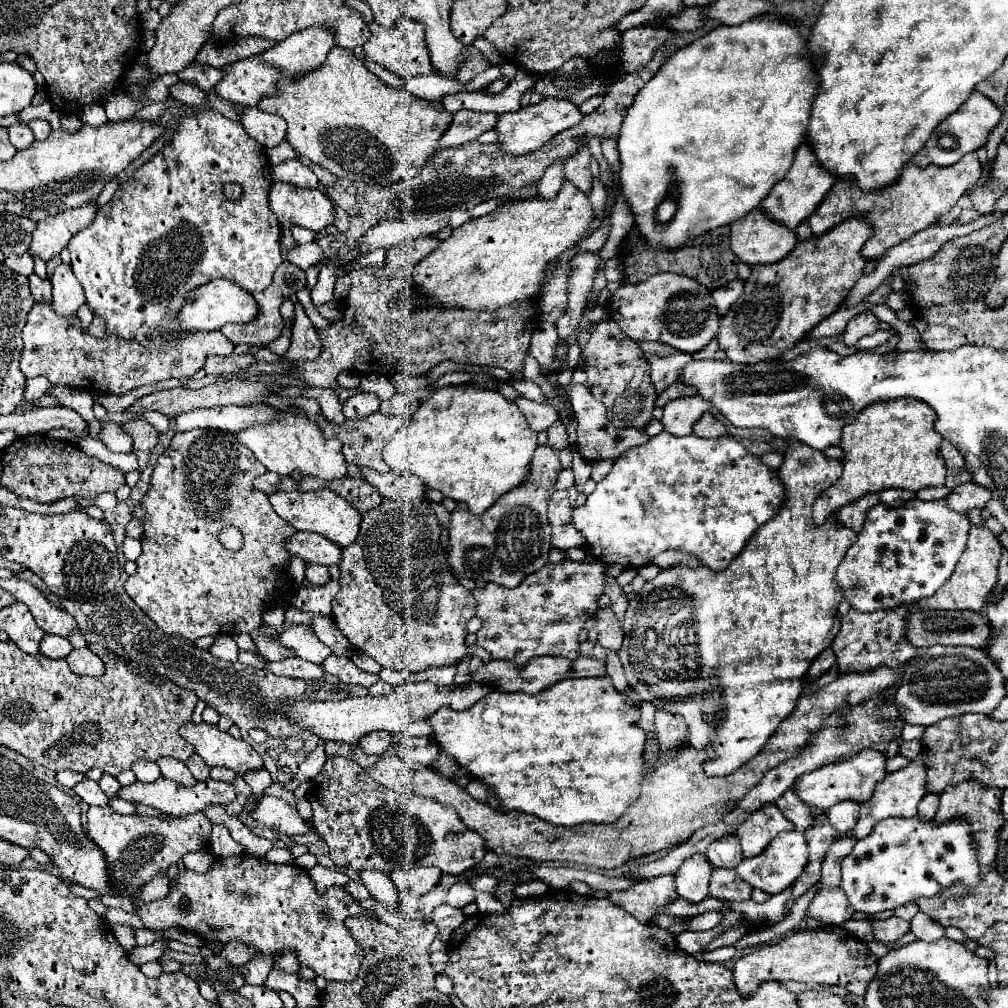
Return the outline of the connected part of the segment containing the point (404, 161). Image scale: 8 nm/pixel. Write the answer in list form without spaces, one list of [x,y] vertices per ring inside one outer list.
[[[333,47],[325,63],[313,73],[303,75],[303,79],[279,79],[279,95],[265,97],[259,103],[259,109],[275,113],[287,121],[287,141],[299,155],[307,157],[315,165],[321,165],[335,177],[345,177],[367,185],[369,193],[371,181],[375,183],[378,180],[381,185],[387,185],[417,177],[421,167],[437,155],[439,139],[453,121],[453,115],[443,107],[441,101],[425,101],[407,89],[387,87],[363,65],[363,61],[353,55],[351,49],[343,47]]]

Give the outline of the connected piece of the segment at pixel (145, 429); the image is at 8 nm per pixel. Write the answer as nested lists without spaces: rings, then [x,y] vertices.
[[[133,419],[133,421],[125,423],[123,429],[127,429],[127,433],[131,433],[133,449],[137,449],[137,451],[151,451],[157,445],[159,433],[145,419]]]

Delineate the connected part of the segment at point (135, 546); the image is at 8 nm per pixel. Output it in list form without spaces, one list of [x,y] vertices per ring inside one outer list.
[[[127,537],[127,539],[125,539],[125,543],[123,543],[123,553],[125,553],[125,557],[127,557],[127,559],[135,561],[135,559],[139,557],[139,553],[141,553],[141,543],[139,543],[137,539]]]

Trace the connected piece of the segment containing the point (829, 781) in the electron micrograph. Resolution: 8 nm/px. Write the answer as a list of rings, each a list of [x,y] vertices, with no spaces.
[[[865,749],[847,761],[841,761],[837,765],[825,765],[811,773],[805,773],[803,777],[799,777],[799,781],[795,783],[793,789],[809,807],[829,809],[839,801],[863,803],[863,801],[871,799],[875,785],[887,775],[885,761],[887,761],[887,757],[883,753],[879,753],[875,749]]]

